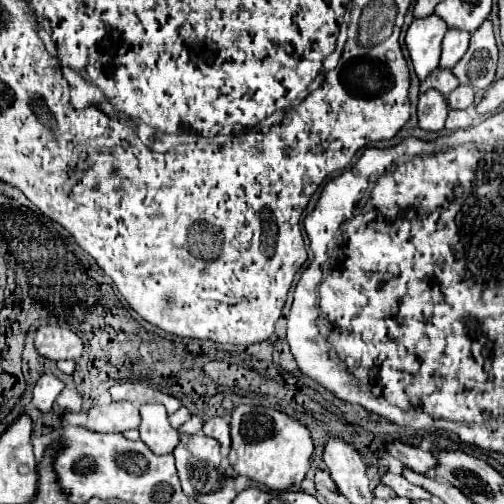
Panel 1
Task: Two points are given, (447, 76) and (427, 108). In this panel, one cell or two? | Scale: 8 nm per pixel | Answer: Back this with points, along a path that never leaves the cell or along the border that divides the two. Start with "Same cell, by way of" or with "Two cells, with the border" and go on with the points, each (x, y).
Two cells, with the border (420, 93), (425, 93), (430, 90), (434, 90), (439, 91), (440, 95), (445, 95), (446, 97), (448, 97)

